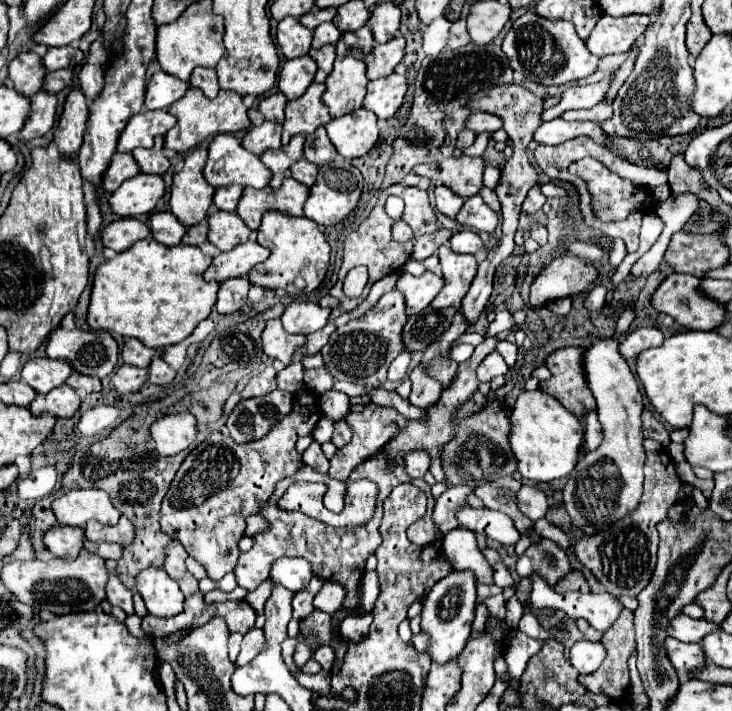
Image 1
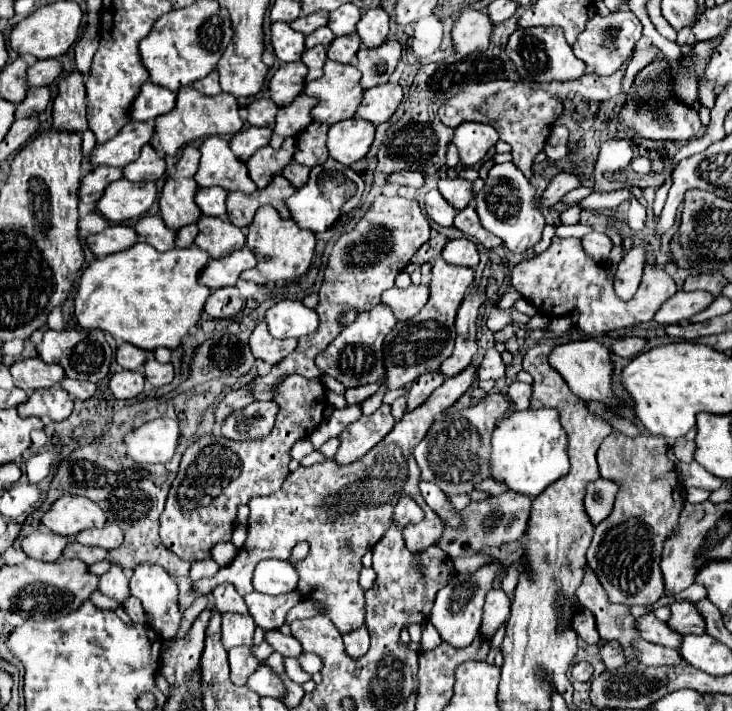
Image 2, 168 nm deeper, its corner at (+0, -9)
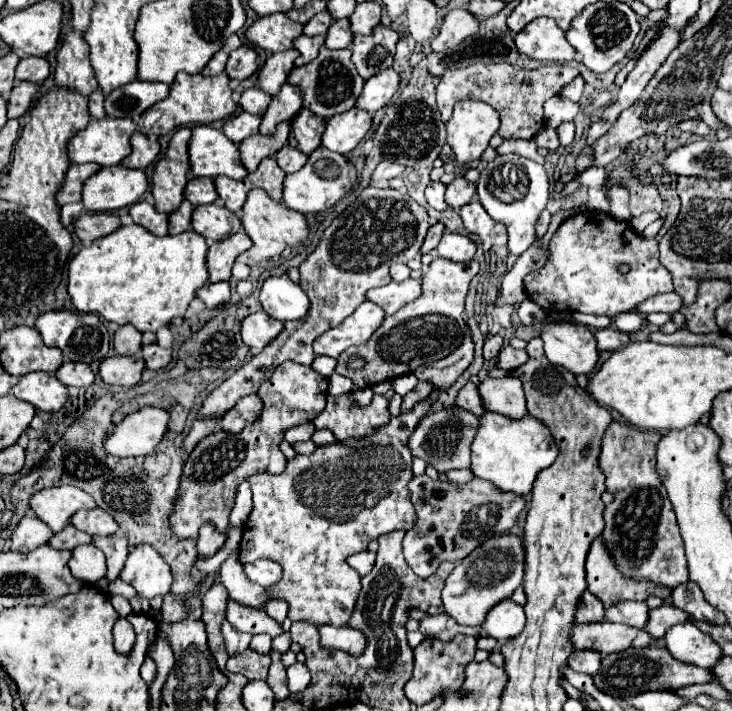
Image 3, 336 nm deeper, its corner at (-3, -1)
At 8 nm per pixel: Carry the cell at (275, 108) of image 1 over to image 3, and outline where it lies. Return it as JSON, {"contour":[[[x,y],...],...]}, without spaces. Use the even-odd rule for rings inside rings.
{"contour":[[[248,88],[248,90],[244,90],[242,96],[240,96],[240,106],[242,106],[242,110],[246,110],[246,112],[250,112],[250,114],[262,116],[264,110],[268,108],[268,102],[270,102],[270,100],[272,100],[272,98],[270,98],[268,94],[264,94],[260,88]]]}

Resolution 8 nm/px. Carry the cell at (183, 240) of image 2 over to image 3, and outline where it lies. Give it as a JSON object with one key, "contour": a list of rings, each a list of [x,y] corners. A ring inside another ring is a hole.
{"contour":[[[184,200],[180,208],[176,208],[172,214],[168,214],[168,234],[180,234],[186,232],[190,226],[190,216],[192,216],[192,204]]]}

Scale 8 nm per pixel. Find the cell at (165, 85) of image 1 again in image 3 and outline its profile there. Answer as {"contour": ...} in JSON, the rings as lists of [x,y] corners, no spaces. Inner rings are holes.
{"contour":[[[134,80],[126,86],[112,90],[104,98],[104,110],[106,110],[106,116],[112,116],[112,118],[126,116],[126,118],[138,120],[146,108],[164,100],[168,96],[168,92],[170,92],[168,84]]]}

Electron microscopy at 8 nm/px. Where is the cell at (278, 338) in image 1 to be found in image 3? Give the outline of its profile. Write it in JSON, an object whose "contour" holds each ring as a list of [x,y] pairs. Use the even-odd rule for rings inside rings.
{"contour":[[[264,310],[246,316],[240,324],[240,334],[244,344],[256,350],[262,350],[272,338],[276,338],[276,334],[280,334],[280,330],[282,322],[270,318]]]}

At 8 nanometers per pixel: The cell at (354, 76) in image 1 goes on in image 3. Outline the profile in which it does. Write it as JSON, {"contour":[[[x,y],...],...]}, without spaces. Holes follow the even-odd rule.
{"contour":[[[322,46],[316,60],[312,60],[300,68],[294,68],[288,74],[288,82],[294,88],[298,88],[298,92],[302,94],[302,106],[304,108],[312,110],[314,114],[318,114],[320,118],[326,118],[326,120],[332,118],[334,114],[342,114],[342,112],[354,108],[356,98],[362,92],[364,80],[356,72],[356,66],[350,60],[350,56],[352,56],[350,48],[330,50],[330,48]]]}

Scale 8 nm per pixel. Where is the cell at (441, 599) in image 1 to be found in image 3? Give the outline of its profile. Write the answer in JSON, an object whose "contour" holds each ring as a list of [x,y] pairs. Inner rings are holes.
{"contour":[[[496,534],[484,544],[474,548],[464,560],[456,562],[456,568],[446,580],[442,600],[446,614],[466,626],[482,624],[486,614],[502,600],[510,598],[512,592],[522,584],[524,578],[524,540],[516,534]]]}

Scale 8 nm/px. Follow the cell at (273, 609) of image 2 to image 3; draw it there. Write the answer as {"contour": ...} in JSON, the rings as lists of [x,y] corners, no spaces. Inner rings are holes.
{"contour":[[[232,556],[220,568],[220,582],[228,588],[230,598],[236,600],[238,604],[258,608],[264,602],[268,602],[266,590],[262,586],[256,586],[254,582],[250,582],[246,578],[246,574],[242,572],[242,564],[232,562]]]}

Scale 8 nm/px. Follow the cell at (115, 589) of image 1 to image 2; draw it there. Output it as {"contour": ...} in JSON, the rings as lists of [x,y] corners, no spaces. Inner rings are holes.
{"contour":[[[111,566],[111,570],[101,576],[99,592],[109,598],[115,598],[119,604],[123,604],[131,596],[129,578],[123,574],[123,570],[119,566]]]}

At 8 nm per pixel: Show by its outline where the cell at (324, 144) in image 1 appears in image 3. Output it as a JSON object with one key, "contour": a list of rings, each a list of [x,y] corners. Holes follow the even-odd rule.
{"contour":[[[302,108],[296,114],[296,118],[292,118],[292,122],[290,122],[290,128],[292,128],[290,140],[304,154],[312,154],[312,150],[316,150],[320,146],[324,126],[326,126],[326,122],[320,116]]]}

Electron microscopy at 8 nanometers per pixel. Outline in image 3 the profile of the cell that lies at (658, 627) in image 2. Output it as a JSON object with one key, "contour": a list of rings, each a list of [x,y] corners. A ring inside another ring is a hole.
{"contour":[[[618,602],[604,612],[604,620],[608,622],[618,622],[618,624],[628,624],[634,628],[644,628],[648,620],[648,606],[644,602]]]}

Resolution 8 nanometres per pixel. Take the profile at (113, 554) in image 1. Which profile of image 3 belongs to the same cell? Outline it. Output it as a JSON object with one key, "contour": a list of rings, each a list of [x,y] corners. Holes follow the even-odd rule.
{"contour":[[[68,524],[62,532],[54,534],[54,536],[48,540],[48,546],[56,548],[56,550],[74,550],[74,548],[80,546],[80,544],[90,544],[90,540],[92,540],[92,538],[90,538],[88,534],[76,530],[72,524]]]}

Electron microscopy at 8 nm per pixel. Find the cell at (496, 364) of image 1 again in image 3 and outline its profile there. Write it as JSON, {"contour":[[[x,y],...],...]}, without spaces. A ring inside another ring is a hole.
{"contour":[[[498,334],[486,338],[486,342],[484,342],[484,358],[486,358],[486,360],[494,360],[494,358],[498,356],[502,344],[504,344],[504,340],[502,340],[502,336],[498,336]]]}

